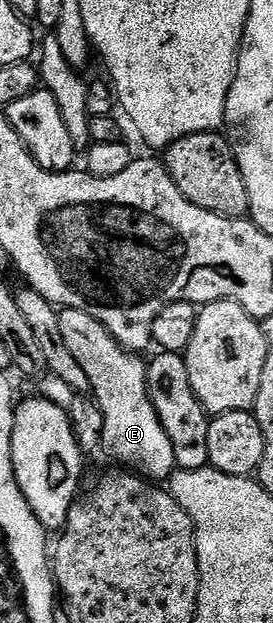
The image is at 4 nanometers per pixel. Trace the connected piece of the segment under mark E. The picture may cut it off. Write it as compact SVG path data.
M61 308L57 313L59 320L59 331L63 334L63 342L67 342L67 350L71 350L71 355L75 357L75 362L79 362L79 367L83 369L83 374L87 374L87 382L89 383L89 392L97 402L99 410L103 416L103 430L100 447L105 450L106 454L113 460L118 460L118 465L124 466L128 471L150 481L165 482L173 475L177 468L175 462L175 450L171 450L171 440L167 438L167 434L163 430L163 426L159 422L159 414L155 414L155 406L151 406L151 402L147 398L147 382L145 381L145 365L146 361L140 355L134 354L126 350L123 345L112 336L107 329L102 326L95 318L91 318L91 314L87 314L83 310L75 310L74 308Z

